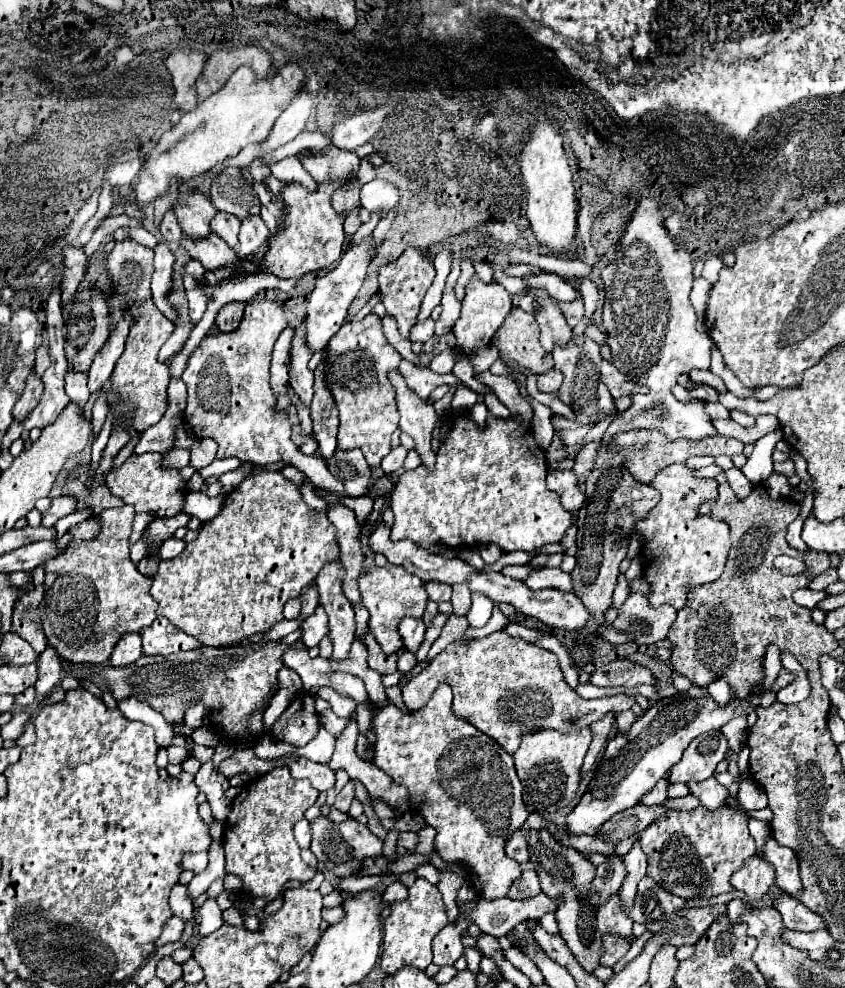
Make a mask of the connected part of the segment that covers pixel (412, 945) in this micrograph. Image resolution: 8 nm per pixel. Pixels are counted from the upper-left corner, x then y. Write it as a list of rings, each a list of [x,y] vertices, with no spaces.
[[[417,878],[417,882],[409,888],[409,898],[391,904],[391,916],[383,926],[381,968],[385,972],[397,972],[407,964],[427,968],[431,964],[431,940],[443,926],[447,926],[447,922],[447,908],[443,904],[441,892],[425,878]]]

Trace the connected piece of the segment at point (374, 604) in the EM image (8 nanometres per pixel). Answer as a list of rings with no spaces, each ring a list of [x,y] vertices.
[[[387,564],[383,568],[369,568],[365,574],[359,578],[359,590],[361,590],[361,602],[369,610],[369,630],[377,638],[379,646],[383,648],[385,654],[397,652],[403,648],[403,640],[397,632],[397,624],[401,622],[401,616],[417,616],[421,618],[427,606],[427,592],[423,588],[423,582],[405,572],[405,568],[397,568],[395,564]]]

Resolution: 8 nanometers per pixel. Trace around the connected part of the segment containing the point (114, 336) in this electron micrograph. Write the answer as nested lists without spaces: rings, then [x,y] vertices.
[[[127,312],[121,318],[121,322],[111,330],[111,336],[107,338],[105,346],[95,354],[93,364],[91,364],[89,372],[87,372],[87,376],[89,376],[89,390],[91,392],[99,392],[101,386],[111,376],[111,372],[115,368],[115,362],[119,360],[119,356],[121,356],[121,352],[125,348],[125,340],[127,340],[131,324],[133,324],[133,314]]]

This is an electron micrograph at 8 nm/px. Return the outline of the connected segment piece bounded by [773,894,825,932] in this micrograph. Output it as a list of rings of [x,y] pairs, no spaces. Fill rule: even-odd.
[[[781,894],[773,900],[773,908],[779,910],[783,916],[783,924],[789,930],[801,930],[801,932],[811,932],[813,928],[825,928],[825,922],[811,912],[807,906],[803,906],[797,898],[789,894]]]

